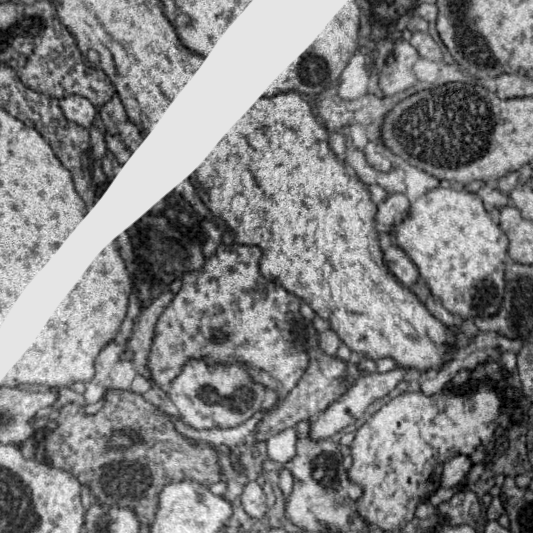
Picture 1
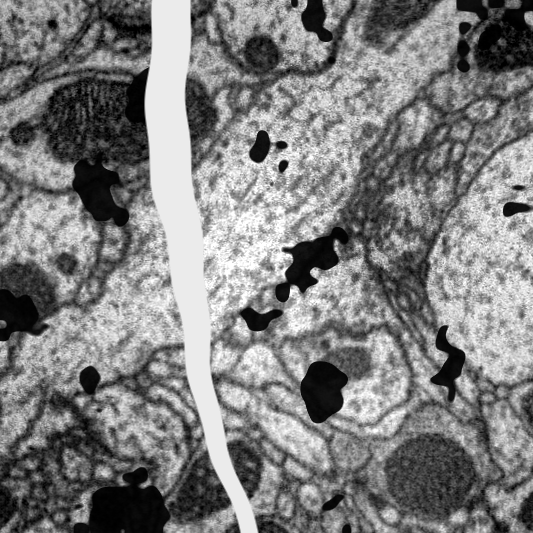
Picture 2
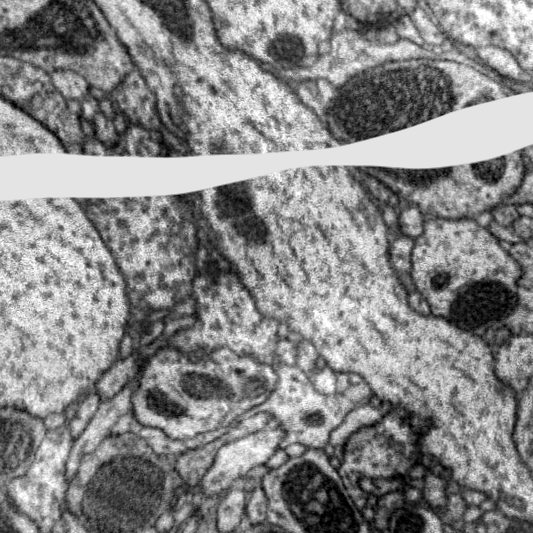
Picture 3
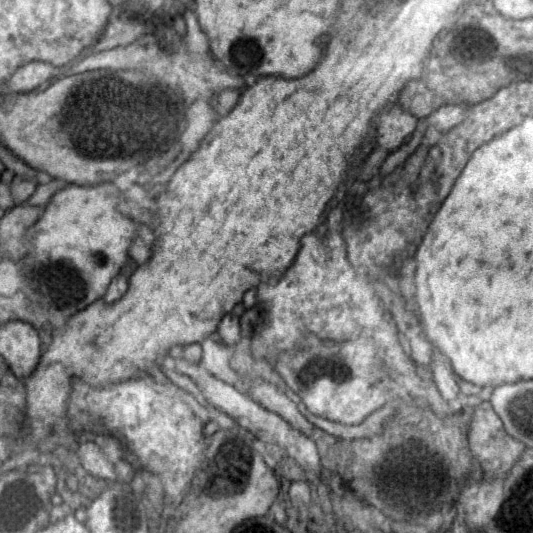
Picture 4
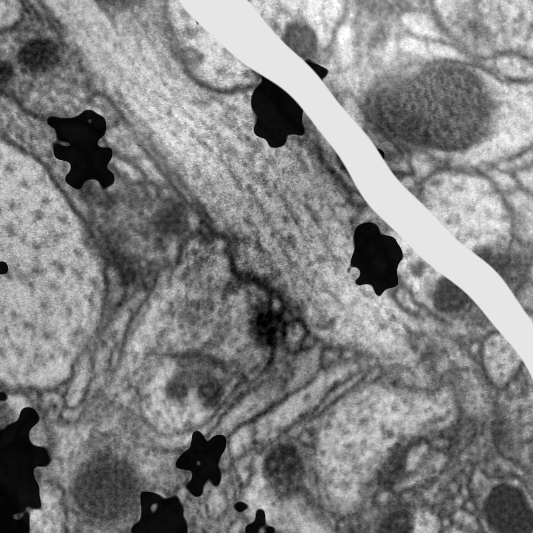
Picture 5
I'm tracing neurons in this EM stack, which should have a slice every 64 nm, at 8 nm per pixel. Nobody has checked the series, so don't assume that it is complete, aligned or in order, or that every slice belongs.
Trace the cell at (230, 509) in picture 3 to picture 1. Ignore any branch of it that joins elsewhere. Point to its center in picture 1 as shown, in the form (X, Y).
(254, 502)

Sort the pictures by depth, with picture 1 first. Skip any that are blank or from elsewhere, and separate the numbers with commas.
1, 5, 4, 2, 3

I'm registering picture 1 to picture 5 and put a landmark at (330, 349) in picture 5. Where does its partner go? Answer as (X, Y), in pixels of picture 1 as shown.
(366, 364)

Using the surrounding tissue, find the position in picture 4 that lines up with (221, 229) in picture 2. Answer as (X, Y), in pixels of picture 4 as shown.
(205, 231)

